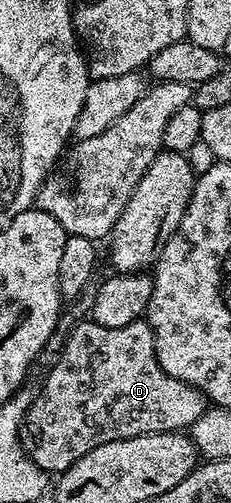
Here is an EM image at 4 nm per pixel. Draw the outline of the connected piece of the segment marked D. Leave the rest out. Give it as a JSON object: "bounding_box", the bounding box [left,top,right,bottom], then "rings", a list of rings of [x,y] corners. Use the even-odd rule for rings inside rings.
{"bounding_box":[20,318,206,473],"rings":[[[143,318],[135,319],[130,325],[122,325],[118,329],[110,329],[106,325],[98,325],[91,321],[80,323],[68,335],[68,340],[64,343],[64,348],[60,351],[60,360],[48,371],[48,376],[44,379],[44,384],[33,394],[32,403],[28,407],[28,412],[24,414],[24,421],[20,425],[20,443],[24,447],[24,454],[34,461],[45,473],[59,473],[65,471],[78,457],[90,453],[90,449],[98,449],[98,445],[106,445],[106,441],[122,441],[130,437],[139,435],[149,435],[150,433],[162,433],[163,431],[183,432],[191,428],[192,423],[202,415],[206,409],[204,394],[190,385],[186,381],[178,381],[178,377],[170,377],[160,365],[156,357],[156,346],[152,337],[152,330],[149,329],[147,322]]]}

